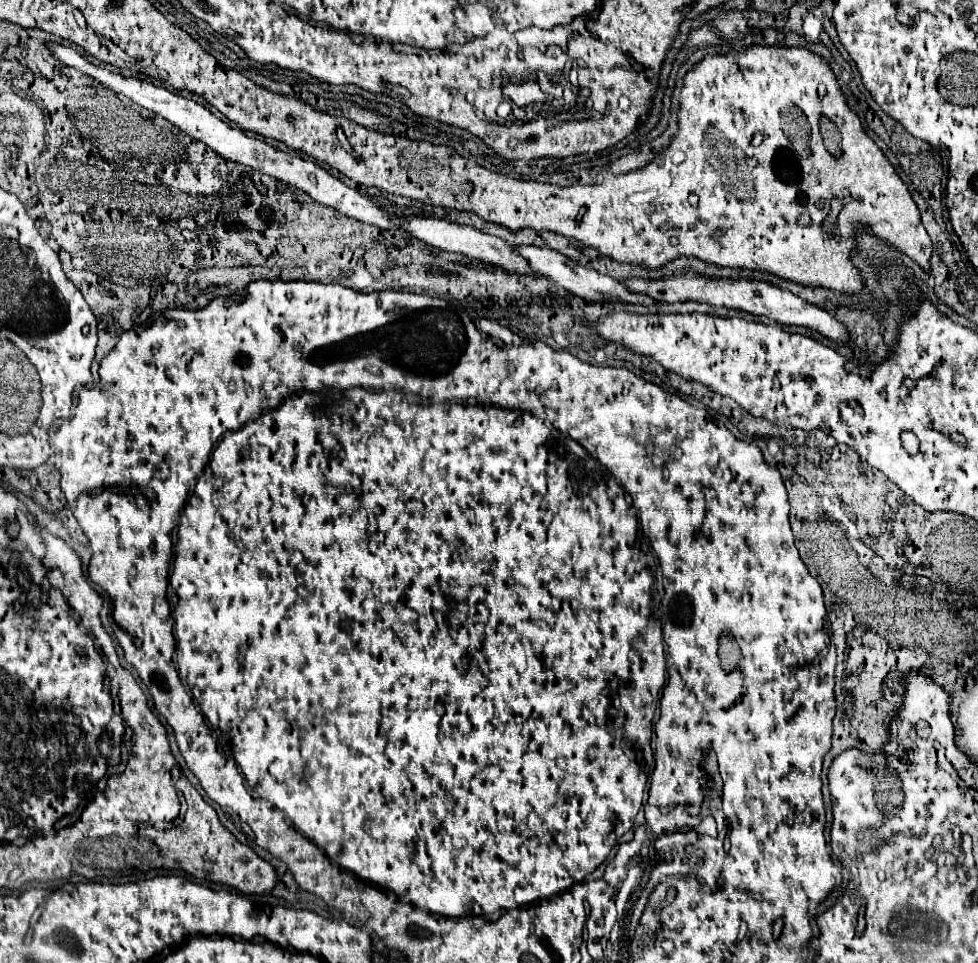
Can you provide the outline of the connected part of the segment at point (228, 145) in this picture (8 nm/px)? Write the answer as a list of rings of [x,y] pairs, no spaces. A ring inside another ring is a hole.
[[[49,44],[49,48],[53,50],[53,54],[67,66],[71,68],[77,68],[81,70],[83,74],[89,74],[91,78],[95,78],[97,82],[101,82],[103,86],[115,90],[115,92],[121,92],[125,94],[127,98],[131,98],[133,102],[137,102],[139,106],[163,116],[165,120],[169,120],[171,124],[179,126],[185,134],[205,142],[209,148],[213,148],[219,156],[223,156],[225,160],[231,160],[231,162],[239,162],[239,164],[245,164],[253,170],[259,170],[275,180],[281,180],[293,188],[299,188],[303,190],[305,194],[309,194],[313,200],[317,200],[319,204],[323,206],[329,206],[329,208],[335,208],[337,212],[349,216],[349,218],[355,218],[359,222],[365,222],[365,224],[371,224],[371,226],[377,226],[381,230],[395,230],[397,226],[391,222],[391,216],[387,210],[383,210],[381,206],[377,206],[373,200],[369,200],[367,196],[359,194],[355,188],[349,188],[347,184],[343,184],[339,178],[331,176],[327,170],[323,170],[319,164],[315,164],[313,160],[305,160],[297,154],[287,154],[287,152],[281,152],[273,146],[269,146],[267,142],[263,140],[257,140],[257,138],[251,138],[247,136],[245,132],[241,132],[239,128],[233,128],[229,124],[225,124],[223,120],[219,120],[217,116],[213,116],[205,106],[197,104],[195,100],[191,98],[183,98],[163,86],[153,86],[151,82],[145,82],[145,80],[139,80],[139,78],[125,78],[121,74],[115,74],[107,68],[101,68],[101,66],[93,66],[89,60],[85,60],[83,56],[79,56],[73,48],[67,48],[67,46],[59,46],[59,44]]]

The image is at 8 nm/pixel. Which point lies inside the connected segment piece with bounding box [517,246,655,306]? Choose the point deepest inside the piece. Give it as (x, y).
(589, 284)

